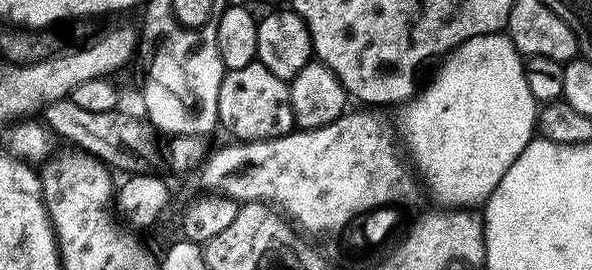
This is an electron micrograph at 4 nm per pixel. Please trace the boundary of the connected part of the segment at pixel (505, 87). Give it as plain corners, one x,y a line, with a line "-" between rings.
504,32
488,33
487,35
467,39
463,44
456,46
440,62
440,65
441,70
434,75
433,82
410,103
409,110
405,113
405,129
409,132
409,143
413,147
413,157
417,160
418,167
425,172
426,177
429,179
429,185
433,188
434,195
439,200
446,201
444,203
446,206
481,207
495,191
499,179
503,179
503,175
507,175
507,167
511,167
511,163
515,163
515,159
519,159
519,155
529,146
530,141
534,140
539,102
531,95
531,91
527,87
525,62
522,54
518,53
513,41

